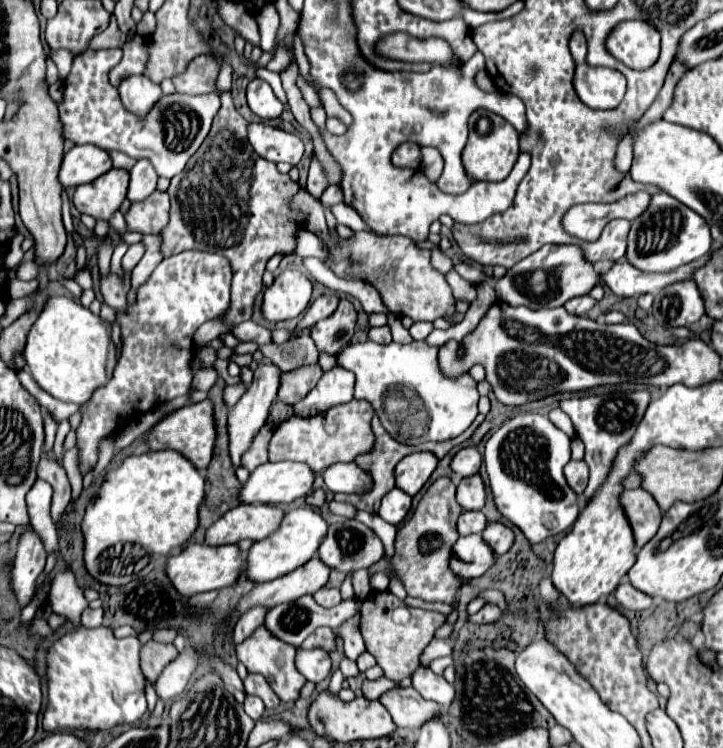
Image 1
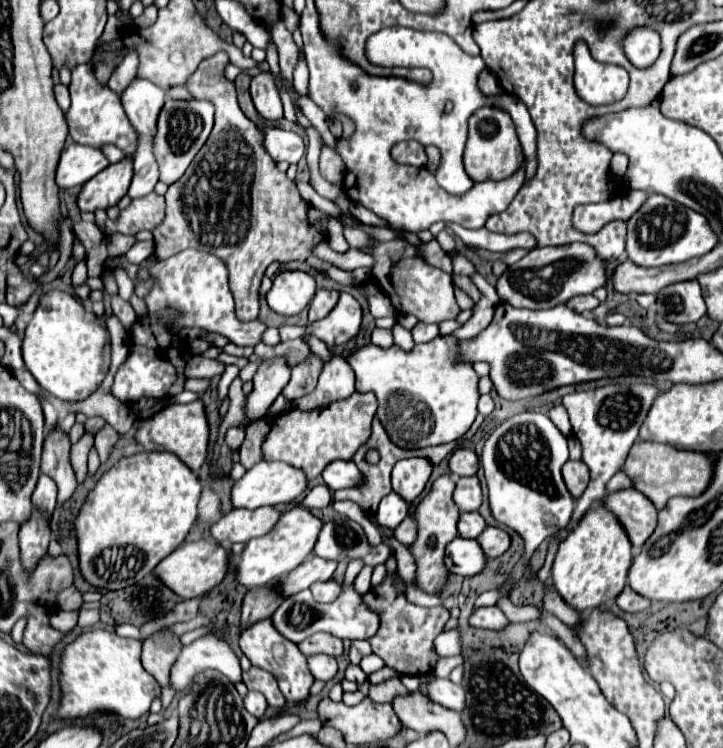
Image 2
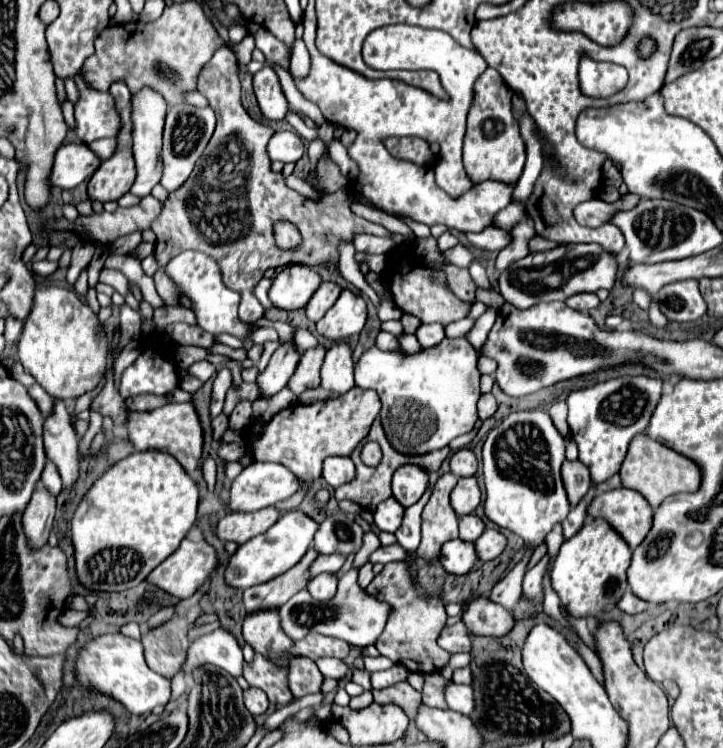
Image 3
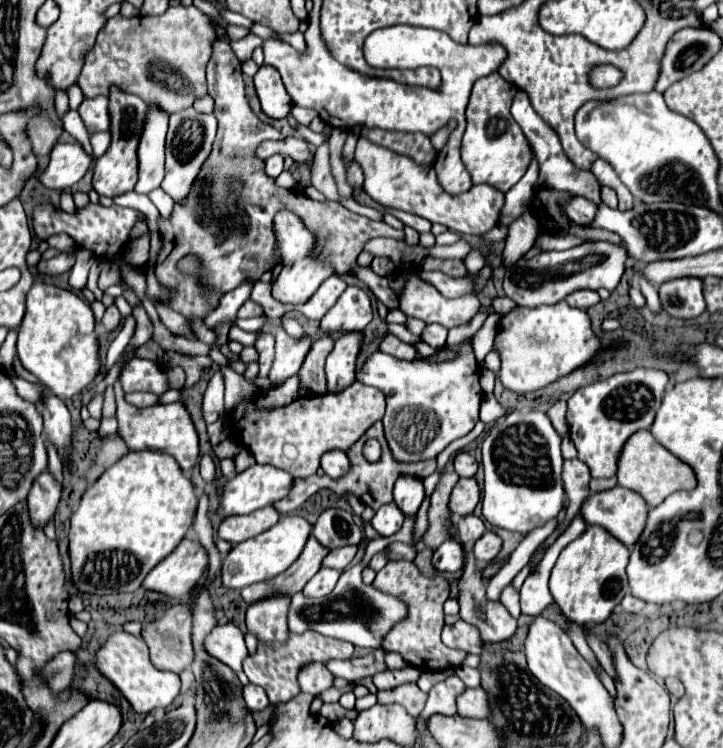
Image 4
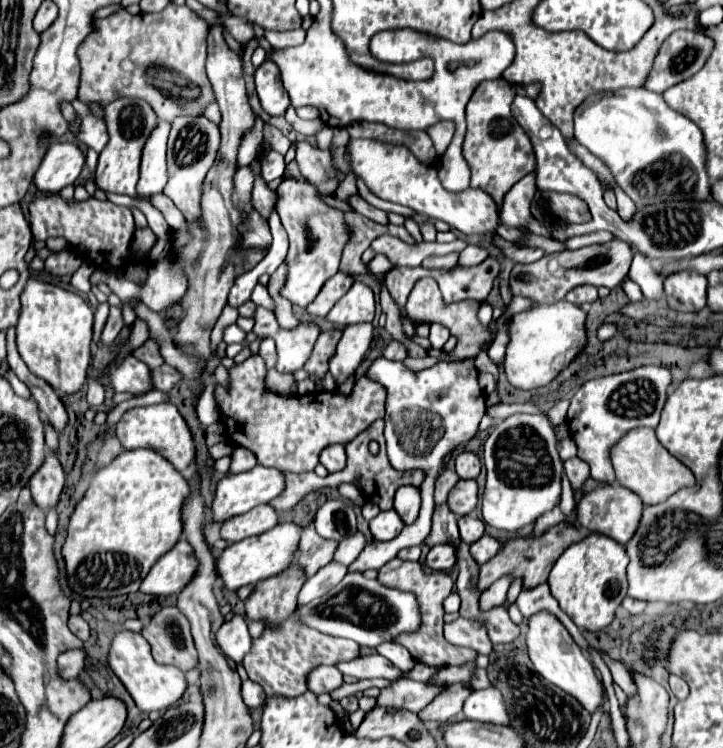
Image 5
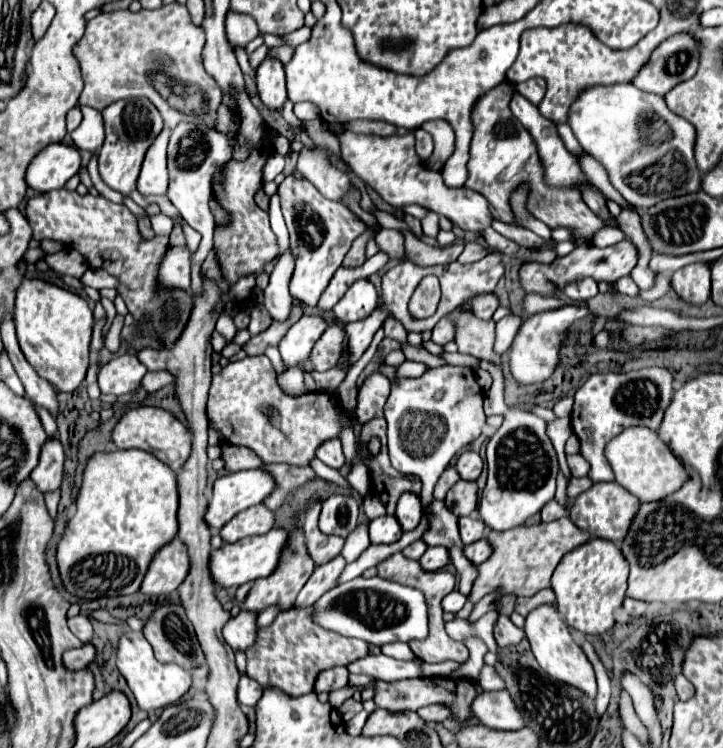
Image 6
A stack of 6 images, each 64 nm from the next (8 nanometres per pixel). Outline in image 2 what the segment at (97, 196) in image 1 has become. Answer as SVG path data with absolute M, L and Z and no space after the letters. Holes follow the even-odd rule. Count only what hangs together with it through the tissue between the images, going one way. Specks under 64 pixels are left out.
M132 158L120 164L110 164L104 172L88 180L78 194L78 208L82 212L108 210L116 206L128 192L132 178Z

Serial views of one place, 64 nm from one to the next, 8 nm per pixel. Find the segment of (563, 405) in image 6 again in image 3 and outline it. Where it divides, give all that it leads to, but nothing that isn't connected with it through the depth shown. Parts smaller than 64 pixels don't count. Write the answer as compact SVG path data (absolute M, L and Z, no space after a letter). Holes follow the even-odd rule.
M564 400L552 404L550 410L548 410L548 414L550 414L554 426L558 428L558 432L560 432L562 436L568 436L568 434L570 434L570 428L568 428L568 422L566 422L566 414L568 414L568 412L566 412L566 404L564 404Z

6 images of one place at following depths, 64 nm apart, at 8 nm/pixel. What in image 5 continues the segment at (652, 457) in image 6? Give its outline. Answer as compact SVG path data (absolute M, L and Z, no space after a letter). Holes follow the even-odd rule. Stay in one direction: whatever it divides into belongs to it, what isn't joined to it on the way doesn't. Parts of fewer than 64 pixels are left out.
M634 428L628 436L624 436L624 440L620 440L620 444L612 448L610 458L616 470L616 482L636 492L646 506L660 504L680 488L694 486L694 474L690 472L690 468L686 468L680 460L676 460L658 442L654 430L650 428Z

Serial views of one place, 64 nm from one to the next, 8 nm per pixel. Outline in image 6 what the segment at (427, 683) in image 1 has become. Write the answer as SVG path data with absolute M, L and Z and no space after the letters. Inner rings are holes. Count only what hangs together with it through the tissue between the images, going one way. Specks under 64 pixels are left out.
M506 690L482 692L472 702L470 712L480 724L496 728L496 730L518 730L524 726Z

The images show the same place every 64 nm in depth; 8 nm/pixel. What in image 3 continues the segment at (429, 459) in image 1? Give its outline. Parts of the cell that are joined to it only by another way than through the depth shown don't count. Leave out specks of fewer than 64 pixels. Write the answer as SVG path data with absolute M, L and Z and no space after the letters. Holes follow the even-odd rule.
M416 464L400 466L392 476L392 492L394 498L404 506L412 506L420 500L428 486L428 472Z

